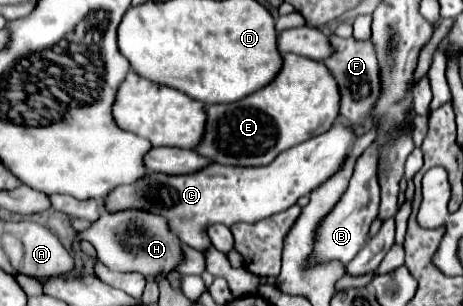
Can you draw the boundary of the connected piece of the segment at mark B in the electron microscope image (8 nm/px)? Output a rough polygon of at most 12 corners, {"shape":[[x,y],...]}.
{"shape":[[379,149],[357,159],[321,219],[311,263],[347,265],[379,213]]}

